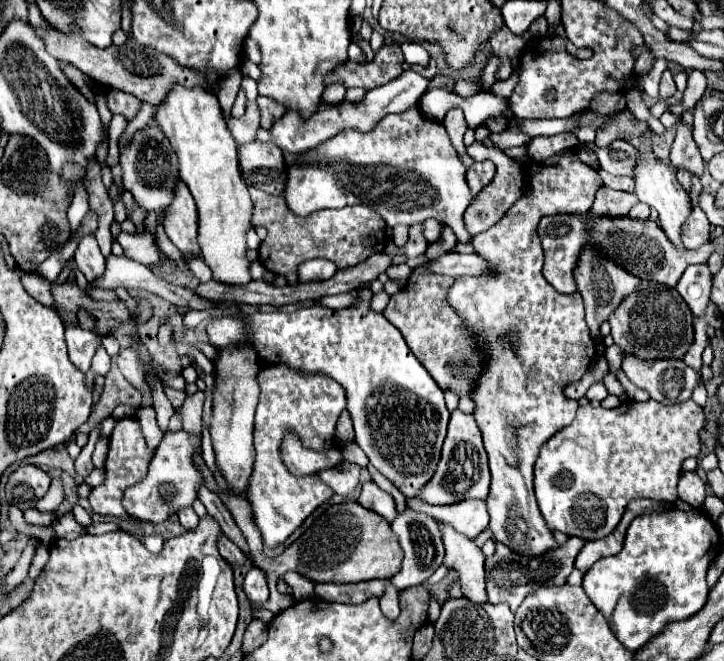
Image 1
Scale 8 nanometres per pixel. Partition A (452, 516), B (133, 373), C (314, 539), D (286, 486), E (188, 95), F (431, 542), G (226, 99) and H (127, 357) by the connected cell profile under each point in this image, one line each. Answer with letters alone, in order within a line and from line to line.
A
B H
C
D
E
F
G

